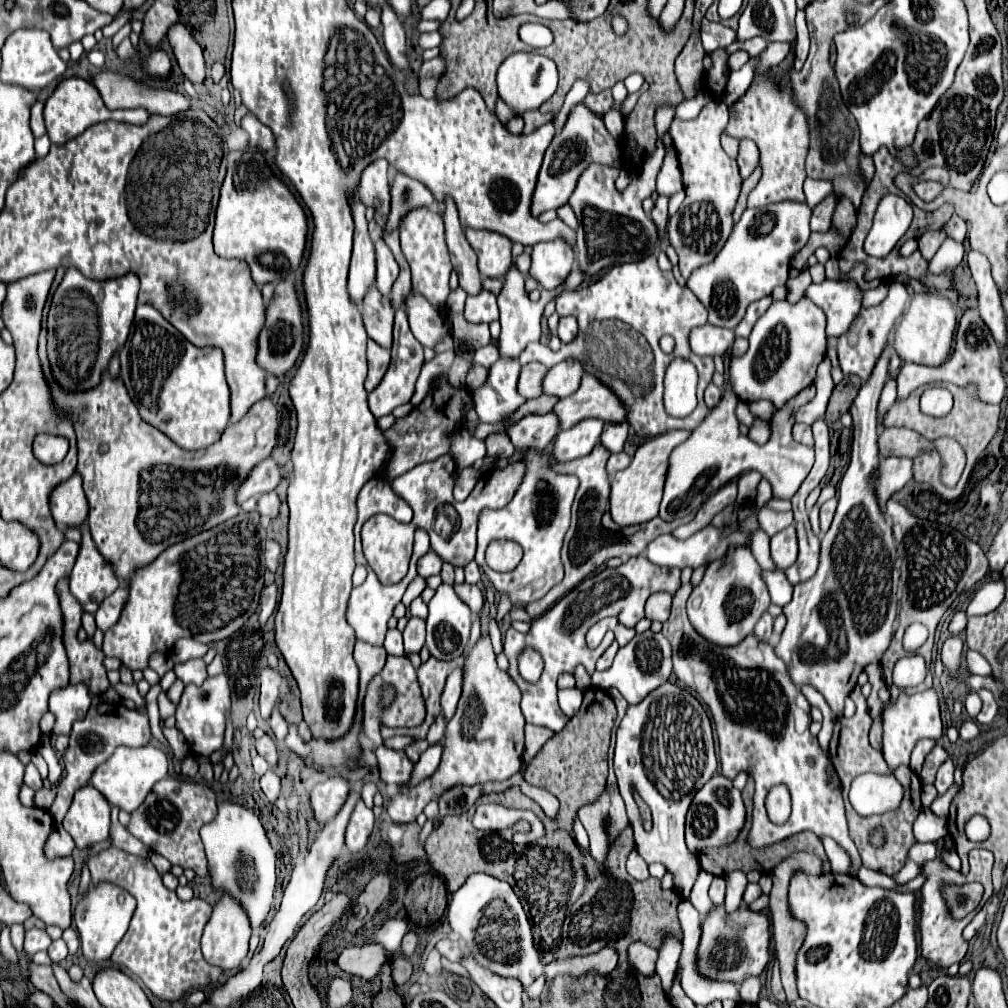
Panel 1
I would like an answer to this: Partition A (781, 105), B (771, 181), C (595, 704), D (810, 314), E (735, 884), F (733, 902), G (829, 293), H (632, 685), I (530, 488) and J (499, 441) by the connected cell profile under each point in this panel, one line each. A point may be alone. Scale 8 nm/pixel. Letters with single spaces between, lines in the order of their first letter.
A B
C
D
E F
G
H
I
J

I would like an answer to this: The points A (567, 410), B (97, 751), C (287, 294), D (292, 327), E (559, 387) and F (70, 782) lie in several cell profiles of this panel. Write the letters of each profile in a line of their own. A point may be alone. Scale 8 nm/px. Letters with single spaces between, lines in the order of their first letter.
A
B F
C D
E

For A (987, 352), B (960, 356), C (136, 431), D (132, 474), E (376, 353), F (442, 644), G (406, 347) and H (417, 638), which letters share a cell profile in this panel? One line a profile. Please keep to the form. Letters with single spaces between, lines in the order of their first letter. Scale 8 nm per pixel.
A B
C D
E
F
G
H

